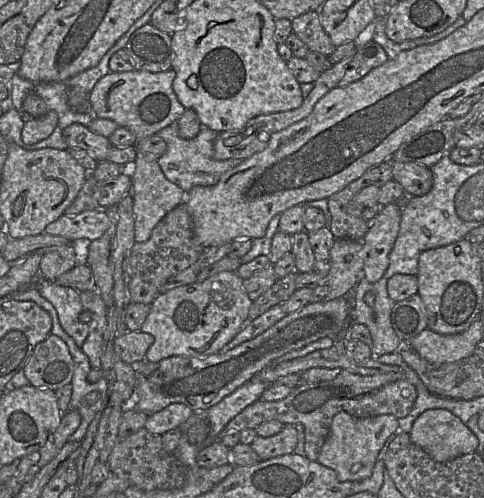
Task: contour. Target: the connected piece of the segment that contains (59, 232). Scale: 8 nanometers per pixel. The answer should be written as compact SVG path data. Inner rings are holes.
M95 209L75 216L62 215L45 228L45 234L61 236L73 245L89 243L99 239L109 228L108 211Z

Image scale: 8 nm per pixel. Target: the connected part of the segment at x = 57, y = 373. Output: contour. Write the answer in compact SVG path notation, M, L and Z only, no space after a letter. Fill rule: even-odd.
M50 334L36 345L23 371L30 385L56 391L71 383L74 362L66 343Z

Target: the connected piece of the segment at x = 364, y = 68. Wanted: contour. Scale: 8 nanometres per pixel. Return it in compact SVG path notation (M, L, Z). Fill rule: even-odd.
M370 33L363 36L360 42L356 42L355 55L344 72L337 87L344 87L355 82L372 69L381 66L388 60L388 56L381 45L374 42Z

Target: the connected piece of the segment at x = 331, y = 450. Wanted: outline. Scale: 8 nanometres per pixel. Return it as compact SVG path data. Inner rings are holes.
M341 411L333 417L329 433L316 461L333 469L341 482L355 482L368 478L385 441L397 430L399 421L392 414L360 418Z

